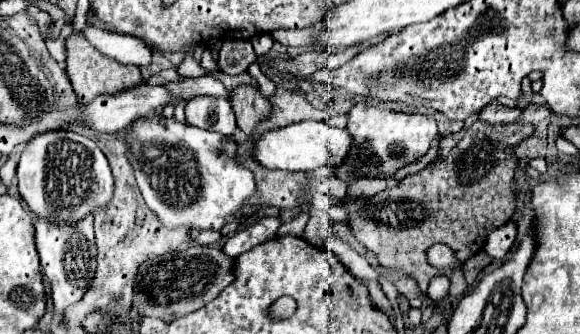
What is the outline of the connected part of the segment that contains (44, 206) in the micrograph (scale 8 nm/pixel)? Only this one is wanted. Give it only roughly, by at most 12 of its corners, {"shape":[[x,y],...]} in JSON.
{"shape":[[73,131],[35,135],[17,165],[37,217],[77,221],[107,205],[113,177]]}

